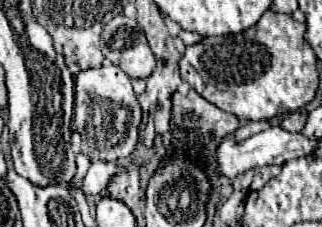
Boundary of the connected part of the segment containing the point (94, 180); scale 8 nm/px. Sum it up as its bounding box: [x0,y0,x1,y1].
[81,162,127,196]

